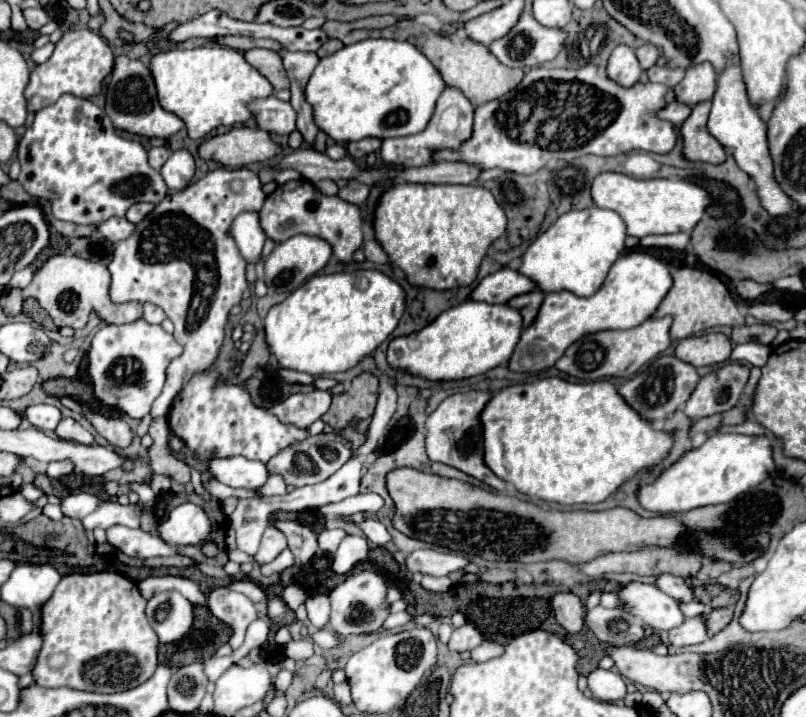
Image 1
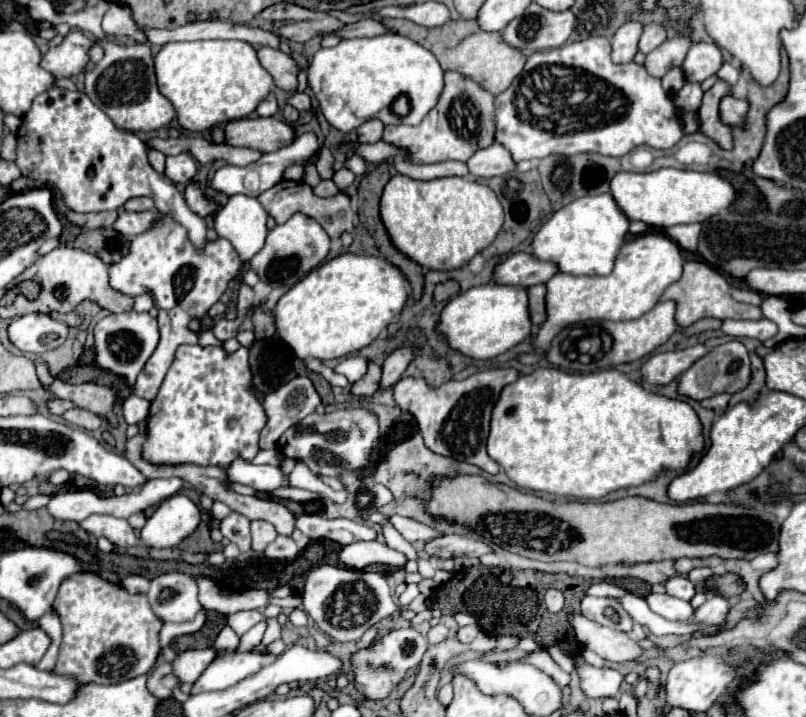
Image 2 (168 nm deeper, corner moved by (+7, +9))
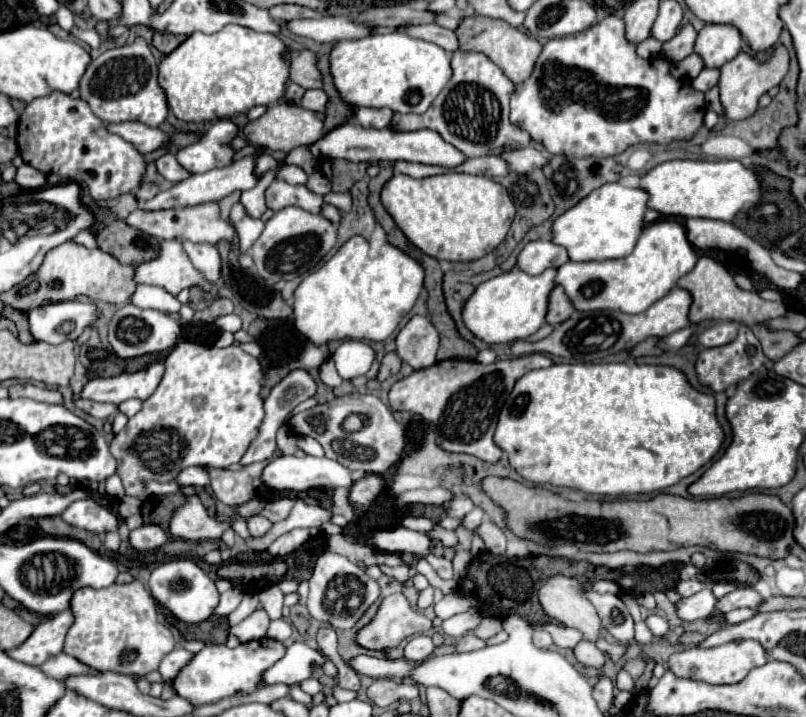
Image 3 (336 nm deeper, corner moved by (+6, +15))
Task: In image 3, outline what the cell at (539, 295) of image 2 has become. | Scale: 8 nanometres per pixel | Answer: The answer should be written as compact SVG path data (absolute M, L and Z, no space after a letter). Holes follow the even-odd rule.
M555 285L551 295L549 295L549 309L547 309L547 323L549 325L559 325L563 323L569 315L573 313L573 305L567 299L565 291L561 289L561 285Z

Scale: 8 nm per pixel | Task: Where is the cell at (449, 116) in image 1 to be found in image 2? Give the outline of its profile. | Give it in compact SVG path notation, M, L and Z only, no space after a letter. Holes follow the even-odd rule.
M448 71L444 77L446 85L436 103L436 107L422 119L420 125L386 125L382 139L396 147L410 151L412 163L440 163L440 161L468 161L478 149L486 149L494 143L494 95L486 91L480 83ZM450 109L450 121L448 121Z

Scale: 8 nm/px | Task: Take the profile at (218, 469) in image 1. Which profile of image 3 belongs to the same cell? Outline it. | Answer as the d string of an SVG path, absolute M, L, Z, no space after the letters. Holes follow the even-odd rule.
M275 457L261 473L263 485L277 491L307 491L313 487L351 487L351 471L327 457Z

